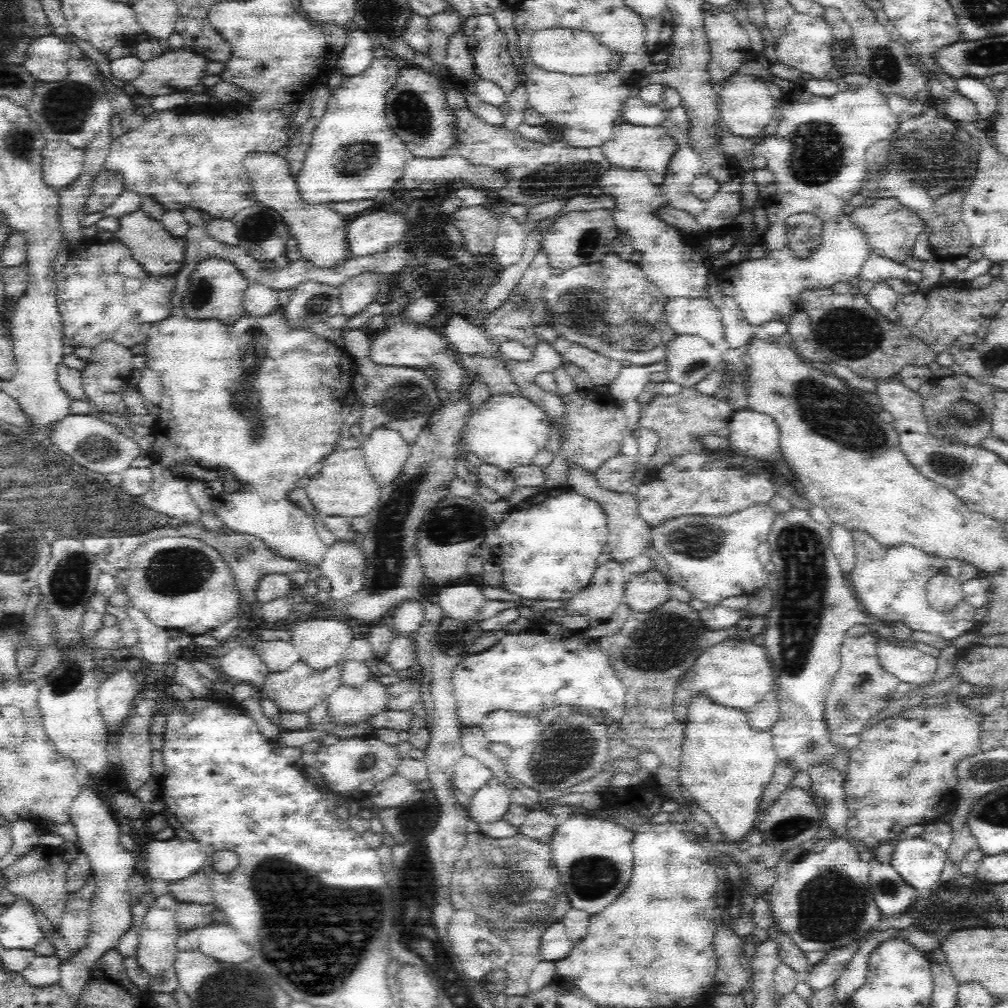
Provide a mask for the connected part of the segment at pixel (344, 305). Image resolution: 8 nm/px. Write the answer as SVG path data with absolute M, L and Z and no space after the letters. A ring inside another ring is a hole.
M364 273L339 286L340 314L348 318L364 312L376 300L378 280L374 273Z

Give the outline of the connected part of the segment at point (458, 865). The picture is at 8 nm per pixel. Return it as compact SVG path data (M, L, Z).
M480 830L478 832L470 833L467 836L467 843L464 845L463 850L459 854L458 860L455 862L455 874L454 874L454 881L453 881L453 894L450 896L451 900L451 906L453 907L453 911L456 911L457 909L464 909L464 908L470 908L471 911L473 911L477 916L484 916L486 920L490 920L490 924L494 926L494 924L500 924L500 930L498 932L501 932L501 928L504 928L504 936L508 937L508 941L510 941L510 944L512 944L514 948L513 952L513 958L508 960L505 964L505 971L508 975L507 980L507 994L514 994L514 995L524 995L526 992L529 992L528 990L528 981L530 981L530 974L532 974L532 971L534 968L536 968L536 965L538 962L543 960L541 958L539 947L540 947L540 940L542 937L542 934L545 932L545 926L550 925L554 921L561 921L563 920L562 917L565 916L566 910L570 908L570 903L568 896L565 895L564 891L564 884L561 884L561 877L558 875L556 868L553 867L551 858L550 858L550 851L549 851L549 845L546 842L534 840L533 838L524 836L524 835L518 835L513 836L510 838L492 838L490 836L486 836L483 832Z

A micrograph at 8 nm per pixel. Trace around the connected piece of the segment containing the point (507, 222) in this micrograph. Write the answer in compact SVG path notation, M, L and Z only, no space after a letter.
M510 214L501 215L500 219L502 223L500 223L499 236L495 240L494 259L505 269L522 261L529 232Z

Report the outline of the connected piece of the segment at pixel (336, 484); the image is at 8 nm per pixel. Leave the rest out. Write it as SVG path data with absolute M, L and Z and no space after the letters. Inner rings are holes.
M358 447L350 450L337 448L312 472L310 482L304 489L318 515L356 518L366 517L376 506L380 487L382 485L369 472L363 451Z

